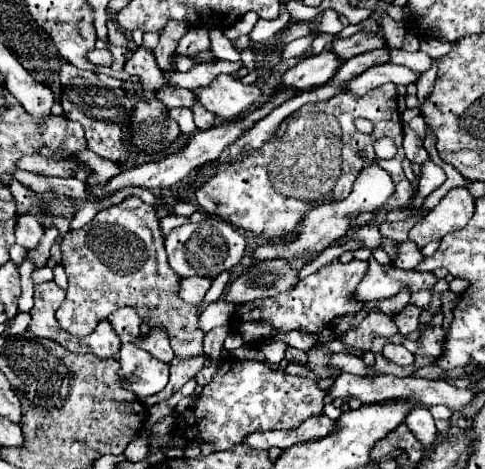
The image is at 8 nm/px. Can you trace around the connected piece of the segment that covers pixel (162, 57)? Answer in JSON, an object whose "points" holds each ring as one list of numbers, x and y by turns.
{"points":[[168,22,166,28,162,28,160,32,160,38,158,46,154,48,154,56,156,56,156,62,162,70,166,70,166,66,171,66,170,56,176,50,180,38,186,34,186,24,184,22]]}

